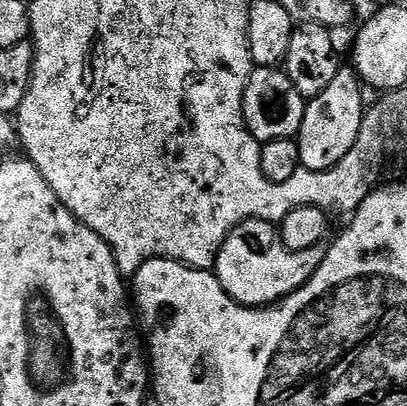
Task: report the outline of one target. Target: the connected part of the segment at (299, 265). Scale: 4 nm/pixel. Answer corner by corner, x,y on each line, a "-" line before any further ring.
263,220
242,222
226,237
216,256
216,279
231,300
248,308
279,304
291,292
297,292
316,273
317,264
324,260
323,249
302,250
299,254
293,254
278,238
272,238
264,248
264,228
266,224

